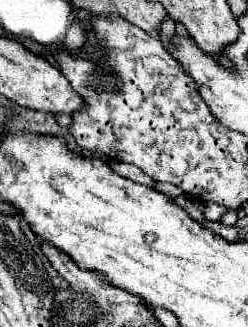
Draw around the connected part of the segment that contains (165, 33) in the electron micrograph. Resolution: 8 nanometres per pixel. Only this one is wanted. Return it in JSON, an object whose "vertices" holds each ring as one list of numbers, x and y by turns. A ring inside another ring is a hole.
{"vertices":[[167,16,161,24,160,36,161,41,166,49,171,48,171,38,175,32,175,22]]}

